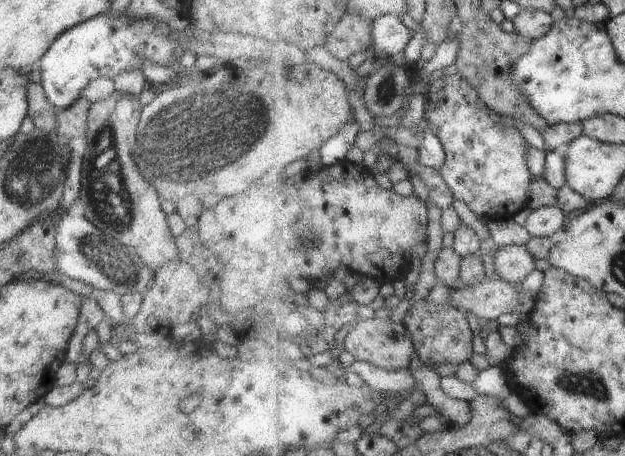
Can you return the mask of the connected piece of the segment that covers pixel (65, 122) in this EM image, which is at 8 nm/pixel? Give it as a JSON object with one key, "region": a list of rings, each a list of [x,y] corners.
{"region":[[[83,97],[77,99],[69,108],[56,113],[57,132],[65,139],[86,138],[87,117],[92,102]]]}

